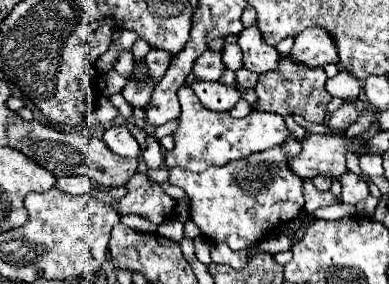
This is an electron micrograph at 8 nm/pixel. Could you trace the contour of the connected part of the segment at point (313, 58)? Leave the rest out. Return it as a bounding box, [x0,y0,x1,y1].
[287,27,337,67]

